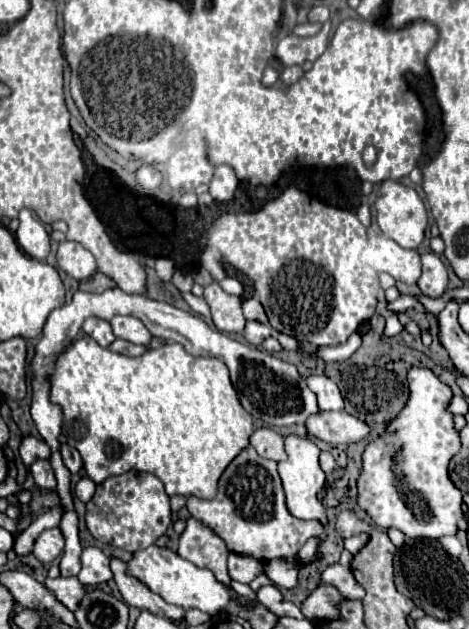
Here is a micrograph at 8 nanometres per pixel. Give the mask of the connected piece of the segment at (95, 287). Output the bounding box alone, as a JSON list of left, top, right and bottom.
[79,271,115,293]

